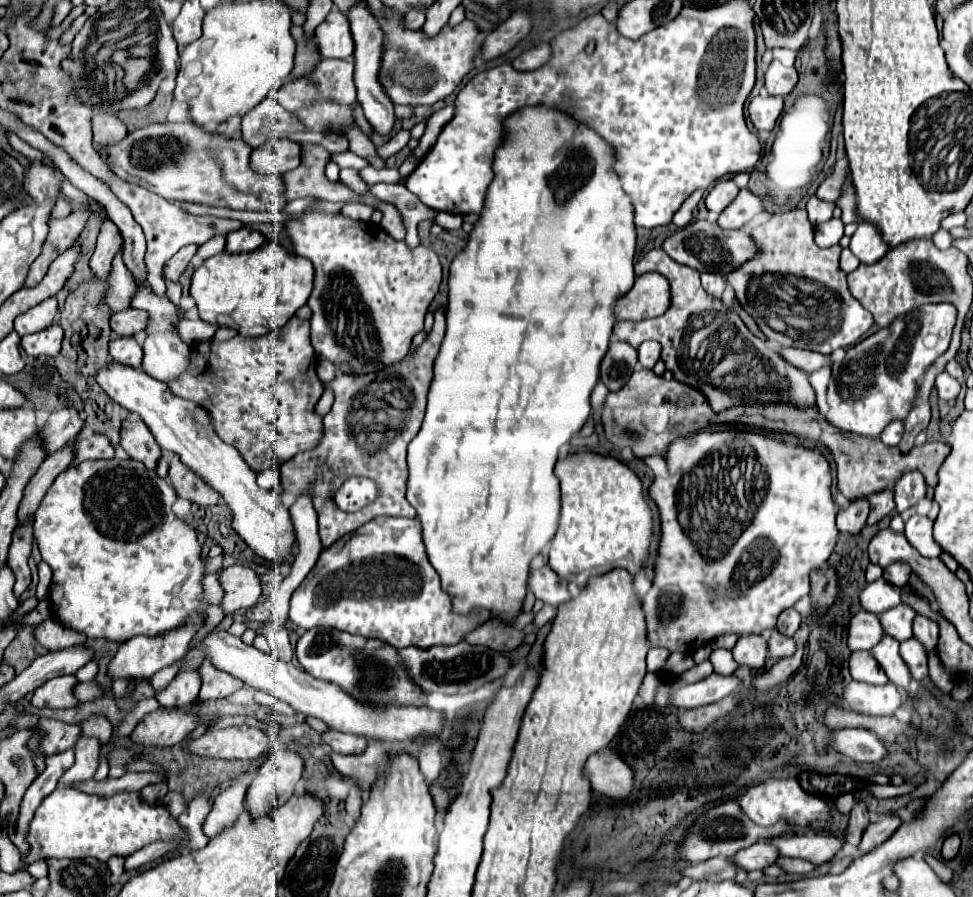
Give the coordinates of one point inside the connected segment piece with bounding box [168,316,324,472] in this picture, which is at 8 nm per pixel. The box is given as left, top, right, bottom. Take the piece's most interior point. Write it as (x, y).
(257, 391)

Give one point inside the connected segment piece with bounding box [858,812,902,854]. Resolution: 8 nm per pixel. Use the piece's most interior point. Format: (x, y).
(878, 832)

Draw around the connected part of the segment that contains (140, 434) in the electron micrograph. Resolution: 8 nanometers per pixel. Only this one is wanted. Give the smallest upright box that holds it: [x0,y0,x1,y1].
[120,416,162,468]

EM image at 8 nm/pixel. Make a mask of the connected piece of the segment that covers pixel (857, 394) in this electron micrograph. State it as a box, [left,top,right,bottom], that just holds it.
[826,304,954,438]

